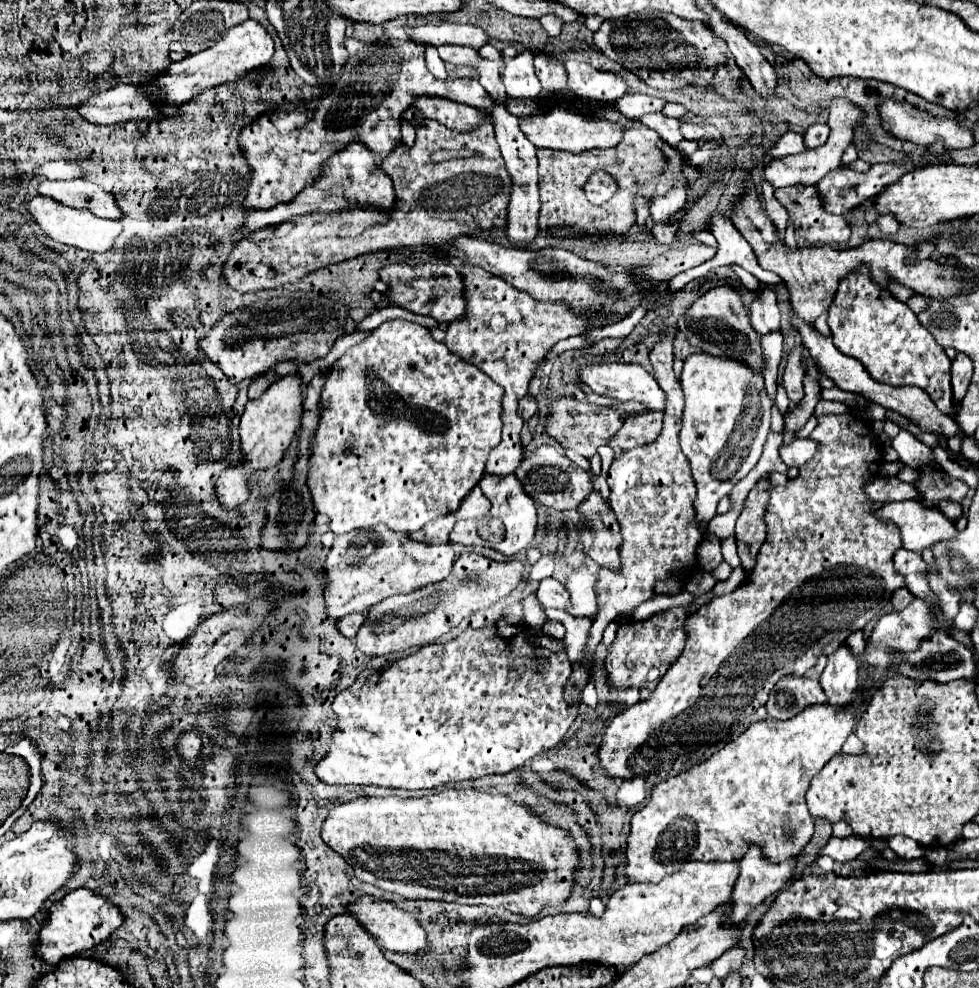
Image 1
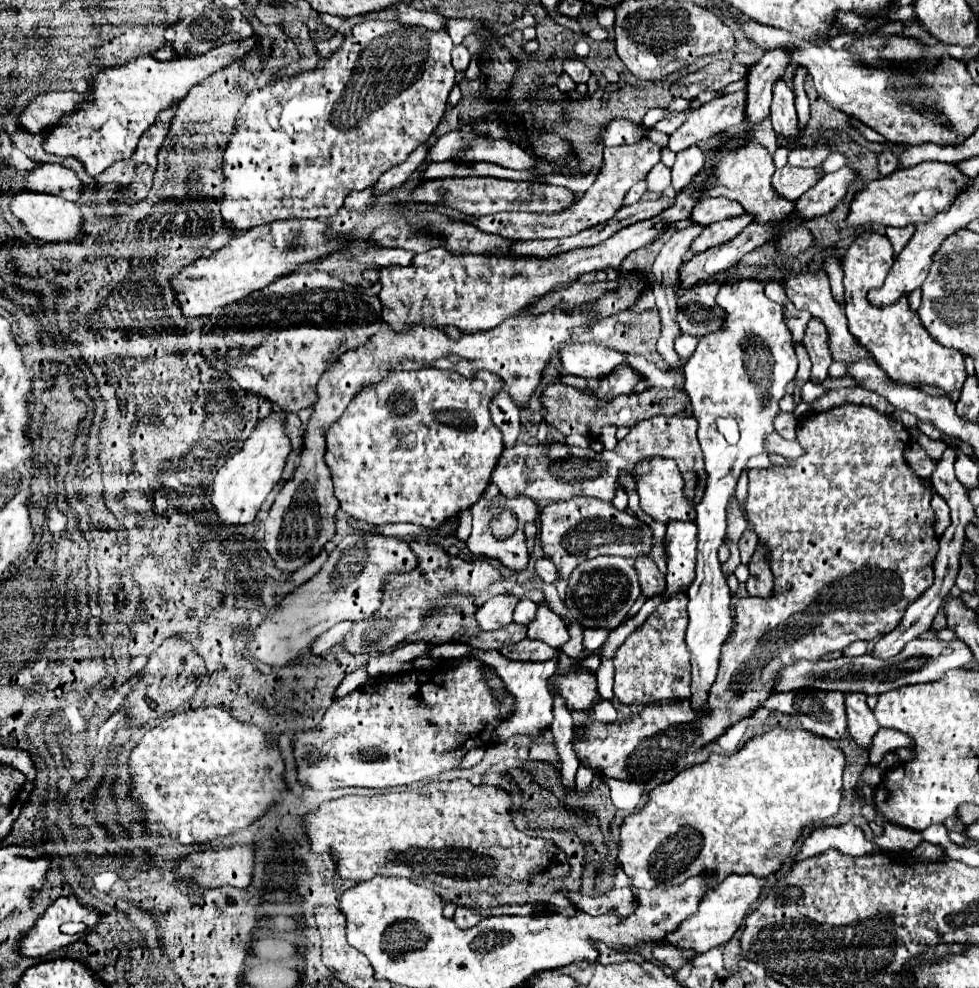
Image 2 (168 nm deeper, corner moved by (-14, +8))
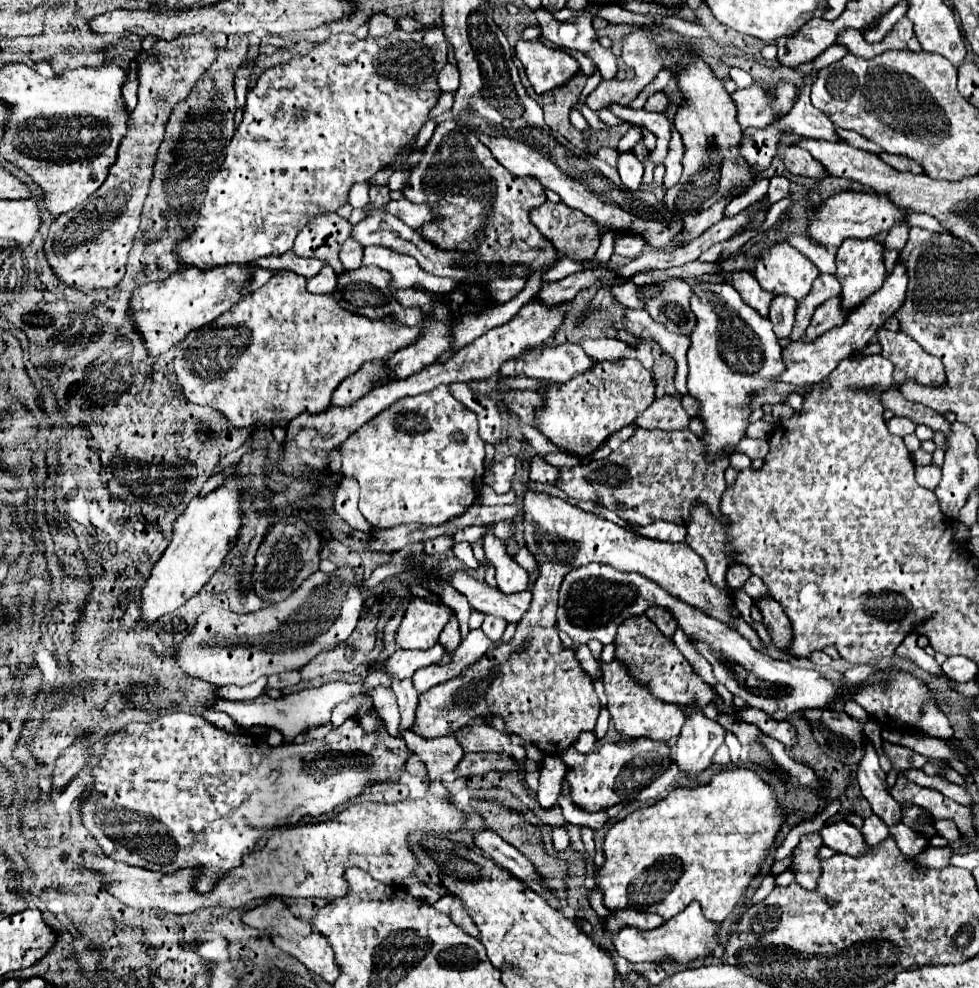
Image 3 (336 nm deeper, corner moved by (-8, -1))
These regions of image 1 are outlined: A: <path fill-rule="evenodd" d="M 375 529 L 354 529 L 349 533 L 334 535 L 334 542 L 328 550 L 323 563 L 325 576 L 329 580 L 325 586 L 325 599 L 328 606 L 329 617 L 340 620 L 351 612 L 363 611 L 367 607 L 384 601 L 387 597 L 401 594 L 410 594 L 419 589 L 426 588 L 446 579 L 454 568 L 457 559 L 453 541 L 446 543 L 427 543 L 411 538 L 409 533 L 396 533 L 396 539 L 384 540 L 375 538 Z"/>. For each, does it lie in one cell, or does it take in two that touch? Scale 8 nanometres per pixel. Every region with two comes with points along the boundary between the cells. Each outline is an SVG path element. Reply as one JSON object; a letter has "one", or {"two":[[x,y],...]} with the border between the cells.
{"A":"one"}

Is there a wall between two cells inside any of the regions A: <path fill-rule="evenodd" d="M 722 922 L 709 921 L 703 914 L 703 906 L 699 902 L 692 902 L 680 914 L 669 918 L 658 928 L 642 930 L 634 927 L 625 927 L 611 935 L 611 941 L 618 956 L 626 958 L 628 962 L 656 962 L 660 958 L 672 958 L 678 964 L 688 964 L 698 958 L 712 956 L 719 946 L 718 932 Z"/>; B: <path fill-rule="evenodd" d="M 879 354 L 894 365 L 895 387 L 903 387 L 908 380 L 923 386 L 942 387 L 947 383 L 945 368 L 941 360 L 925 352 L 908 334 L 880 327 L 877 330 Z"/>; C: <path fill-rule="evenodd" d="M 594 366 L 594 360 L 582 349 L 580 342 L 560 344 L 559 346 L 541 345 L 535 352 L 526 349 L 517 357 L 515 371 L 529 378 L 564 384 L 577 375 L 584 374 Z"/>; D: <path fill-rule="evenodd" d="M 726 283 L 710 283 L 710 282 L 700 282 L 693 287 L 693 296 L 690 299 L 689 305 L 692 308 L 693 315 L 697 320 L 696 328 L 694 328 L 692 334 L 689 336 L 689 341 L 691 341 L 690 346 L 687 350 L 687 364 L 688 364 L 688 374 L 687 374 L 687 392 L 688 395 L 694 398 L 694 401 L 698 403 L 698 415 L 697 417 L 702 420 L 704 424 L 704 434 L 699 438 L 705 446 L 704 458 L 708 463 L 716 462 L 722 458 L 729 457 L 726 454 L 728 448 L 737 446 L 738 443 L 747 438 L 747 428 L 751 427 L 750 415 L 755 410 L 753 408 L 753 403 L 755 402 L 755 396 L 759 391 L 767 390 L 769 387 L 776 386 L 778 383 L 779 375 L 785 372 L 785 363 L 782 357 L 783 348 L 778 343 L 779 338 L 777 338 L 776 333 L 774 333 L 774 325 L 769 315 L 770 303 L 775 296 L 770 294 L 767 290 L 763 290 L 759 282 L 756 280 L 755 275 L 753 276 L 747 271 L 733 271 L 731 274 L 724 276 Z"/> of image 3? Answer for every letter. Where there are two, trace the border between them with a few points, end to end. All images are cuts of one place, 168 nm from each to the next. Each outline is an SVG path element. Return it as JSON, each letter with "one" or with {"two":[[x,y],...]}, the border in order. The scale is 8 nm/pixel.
{"A":"one","B":"one","C":"one","D":{"two":[[726,282],[748,304],[767,316]]}}

